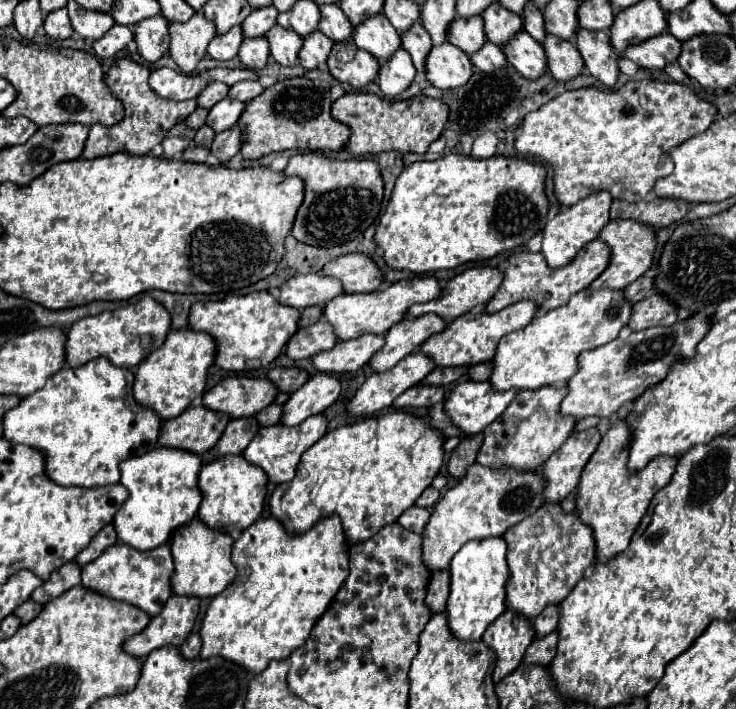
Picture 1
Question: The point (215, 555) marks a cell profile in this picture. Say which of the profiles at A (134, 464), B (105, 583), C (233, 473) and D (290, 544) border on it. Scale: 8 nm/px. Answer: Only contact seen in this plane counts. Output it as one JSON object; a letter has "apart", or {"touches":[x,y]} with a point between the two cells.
{"A":{"touches":[180,526]},"B":{"touches":[174,567]},"C":{"touches":[214,528]},"D":{"touches":[234,569]}}

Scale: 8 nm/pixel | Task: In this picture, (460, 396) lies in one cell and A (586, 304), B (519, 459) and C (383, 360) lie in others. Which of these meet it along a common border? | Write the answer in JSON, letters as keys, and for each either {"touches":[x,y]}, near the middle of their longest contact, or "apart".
{"A":{"touches":[501,390]},"B":{"touches":[502,412]},"C":"apart"}

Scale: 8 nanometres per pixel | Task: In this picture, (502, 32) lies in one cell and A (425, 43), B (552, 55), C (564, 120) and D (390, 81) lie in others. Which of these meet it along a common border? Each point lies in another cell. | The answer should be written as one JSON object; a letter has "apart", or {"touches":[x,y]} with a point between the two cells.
{"A":"apart","B":"apart","C":"apart","D":"apart"}

